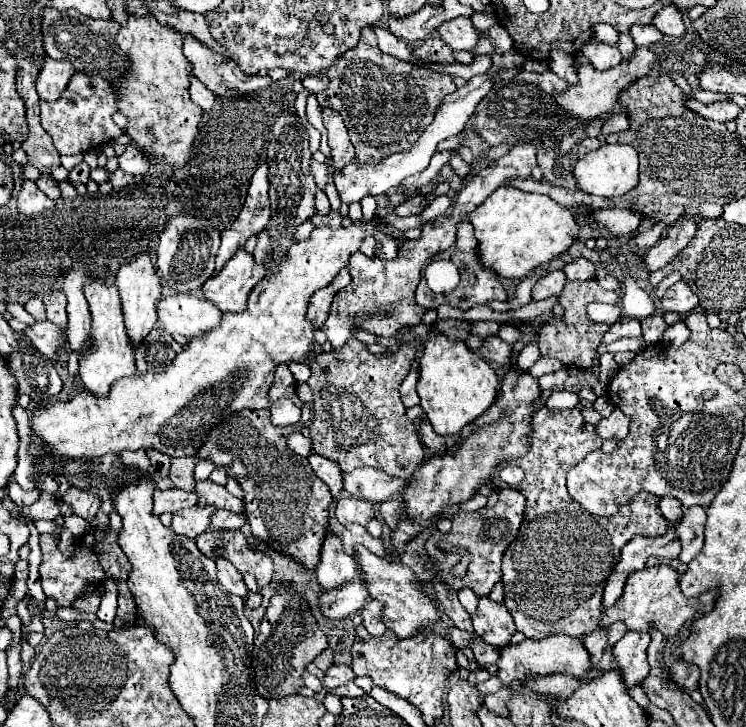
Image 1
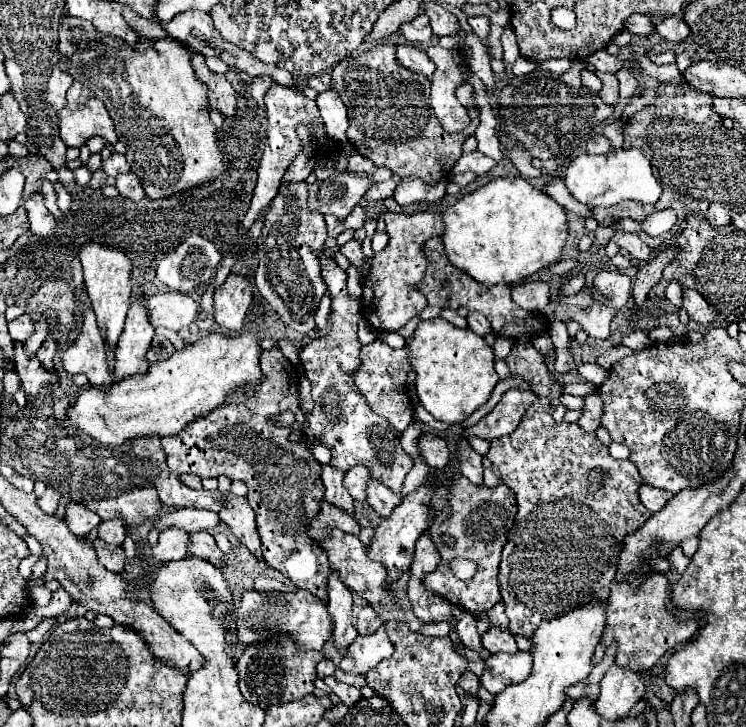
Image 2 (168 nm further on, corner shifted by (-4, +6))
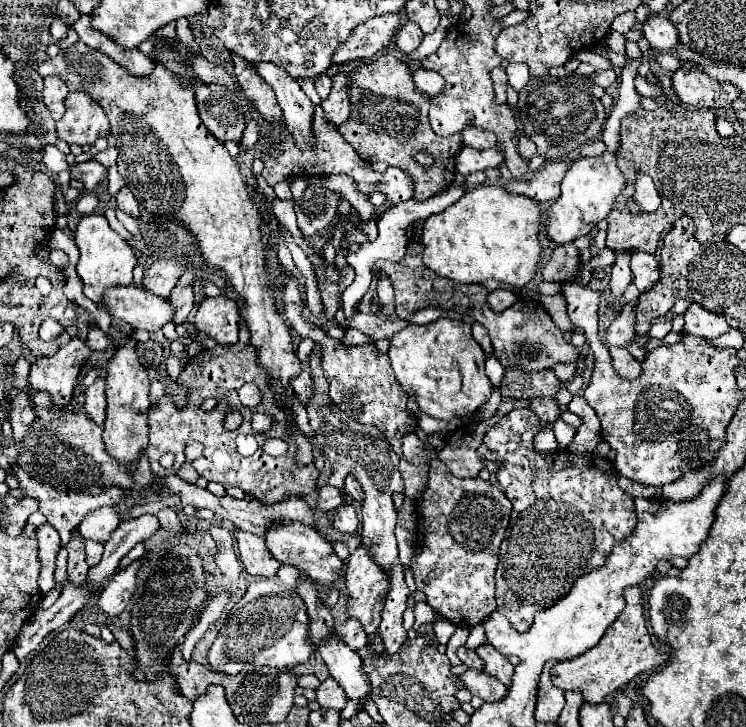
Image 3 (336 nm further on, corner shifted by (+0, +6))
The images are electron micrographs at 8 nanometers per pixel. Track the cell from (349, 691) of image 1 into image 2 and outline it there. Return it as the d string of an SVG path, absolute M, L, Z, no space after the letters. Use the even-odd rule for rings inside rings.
M324 677L324 683L332 689L332 693L336 693L336 695L340 697L340 701L342 701L346 707L352 707L352 705L362 697L358 687L352 687L352 685L348 685L348 683L336 681L334 677Z

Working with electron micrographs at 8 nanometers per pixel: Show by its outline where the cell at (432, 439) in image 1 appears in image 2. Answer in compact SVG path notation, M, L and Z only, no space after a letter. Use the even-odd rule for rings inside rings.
M426 433L420 437L418 441L420 449L422 449L422 457L424 461L432 467L432 469L442 469L448 461L450 461L450 449L448 449L448 443L438 437L438 435L432 435L432 433Z

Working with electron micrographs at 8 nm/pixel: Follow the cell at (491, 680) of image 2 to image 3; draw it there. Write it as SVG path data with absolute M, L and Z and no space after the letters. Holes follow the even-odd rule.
M468 669L464 675L460 675L460 681L464 683L464 687L472 693L482 697L484 701L500 701L508 695L508 687L502 685L500 681L494 681L492 677L486 677L484 671L476 671L476 669Z

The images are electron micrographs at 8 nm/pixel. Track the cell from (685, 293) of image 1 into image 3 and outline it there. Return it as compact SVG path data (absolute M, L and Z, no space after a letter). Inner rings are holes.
M698 303L690 305L690 309L684 313L684 319L686 319L684 333L696 335L696 337L714 339L714 337L720 337L720 335L728 333L728 329L730 329L726 319L724 319L724 315L706 311Z

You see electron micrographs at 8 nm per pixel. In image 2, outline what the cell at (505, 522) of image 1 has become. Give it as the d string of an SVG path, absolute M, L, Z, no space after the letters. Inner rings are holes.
M454 473L450 477L448 485L450 485L448 499L450 499L452 515L450 517L438 515L434 519L434 525L428 529L428 535L434 541L436 549L440 551L442 561L434 573L426 575L424 585L428 591L442 595L444 599L448 599L454 605L462 605L464 609L468 609L472 613L486 613L488 609L494 607L494 603L500 601L500 587L498 587L500 553L508 541L508 531L512 529L516 513L518 513L516 495L504 483L500 483L494 489L488 489L486 485L476 487L460 473ZM442 533L450 533L456 539L456 545L454 547L444 545L440 539ZM454 557L464 557L464 559L474 561L478 565L476 575L468 581L456 579L448 567L448 561Z

